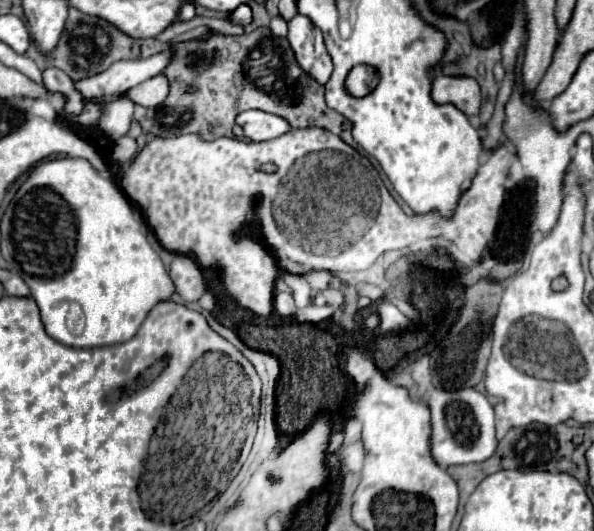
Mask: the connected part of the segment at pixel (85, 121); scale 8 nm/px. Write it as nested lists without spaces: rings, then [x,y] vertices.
[[[87,101],[87,113],[83,113],[83,117],[79,117],[79,121],[73,121],[73,123],[79,123],[83,127],[93,127],[99,123],[99,105],[95,105],[93,101]]]

